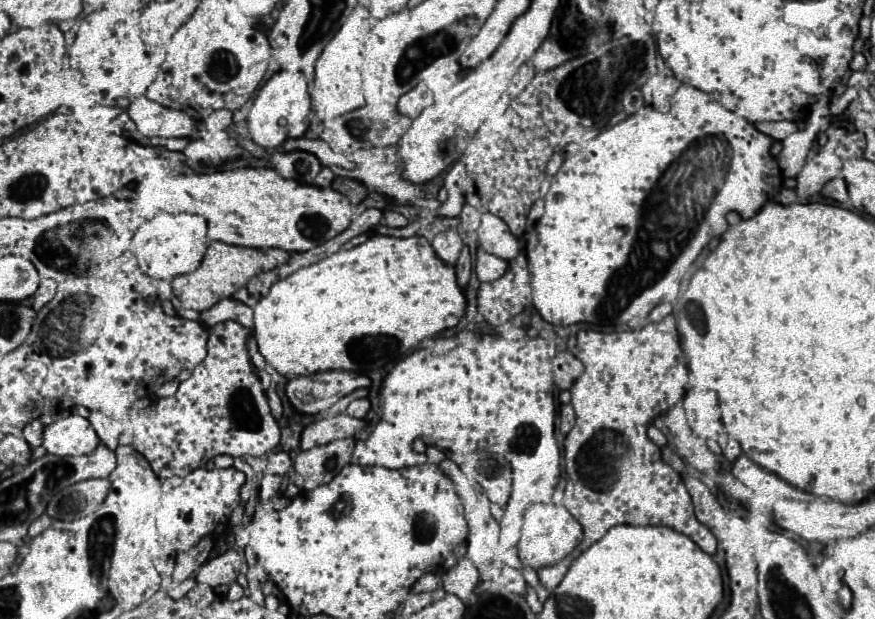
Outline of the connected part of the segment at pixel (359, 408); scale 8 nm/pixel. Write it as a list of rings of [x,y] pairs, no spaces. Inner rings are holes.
[[[359,398],[359,400],[353,400],[353,402],[349,404],[347,414],[349,414],[349,416],[355,416],[355,418],[365,418],[365,414],[369,412],[369,408],[371,408],[369,400],[367,400],[367,398]]]

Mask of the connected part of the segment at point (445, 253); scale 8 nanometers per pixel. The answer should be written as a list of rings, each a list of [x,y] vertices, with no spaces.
[[[447,230],[447,232],[441,232],[433,238],[431,242],[435,254],[447,262],[449,266],[455,266],[457,258],[459,258],[459,252],[463,248],[463,242],[461,242],[461,236],[455,232],[455,230]]]

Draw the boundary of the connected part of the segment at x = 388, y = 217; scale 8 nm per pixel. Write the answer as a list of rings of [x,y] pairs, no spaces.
[[[387,210],[387,212],[383,214],[383,218],[381,218],[381,222],[379,222],[379,224],[389,226],[389,228],[401,228],[401,226],[407,226],[407,224],[409,224],[409,220],[407,220],[405,216],[397,214],[397,212]]]

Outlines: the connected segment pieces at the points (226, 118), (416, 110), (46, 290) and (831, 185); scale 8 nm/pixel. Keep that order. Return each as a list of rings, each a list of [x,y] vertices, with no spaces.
[[[215,110],[215,112],[205,120],[205,130],[217,132],[217,130],[229,128],[229,126],[231,126],[231,116],[233,116],[233,112],[229,112],[229,110]]]
[[[417,84],[413,90],[409,90],[407,94],[403,94],[399,98],[399,112],[409,116],[409,118],[417,118],[421,114],[423,108],[433,104],[433,94],[425,88],[425,84]]]
[[[41,280],[41,286],[37,288],[37,292],[33,296],[33,308],[41,310],[55,296],[55,288],[57,288],[55,280]]]
[[[833,178],[823,186],[821,194],[825,198],[831,198],[831,200],[843,204],[843,202],[847,202],[847,184],[845,184],[843,178]]]

